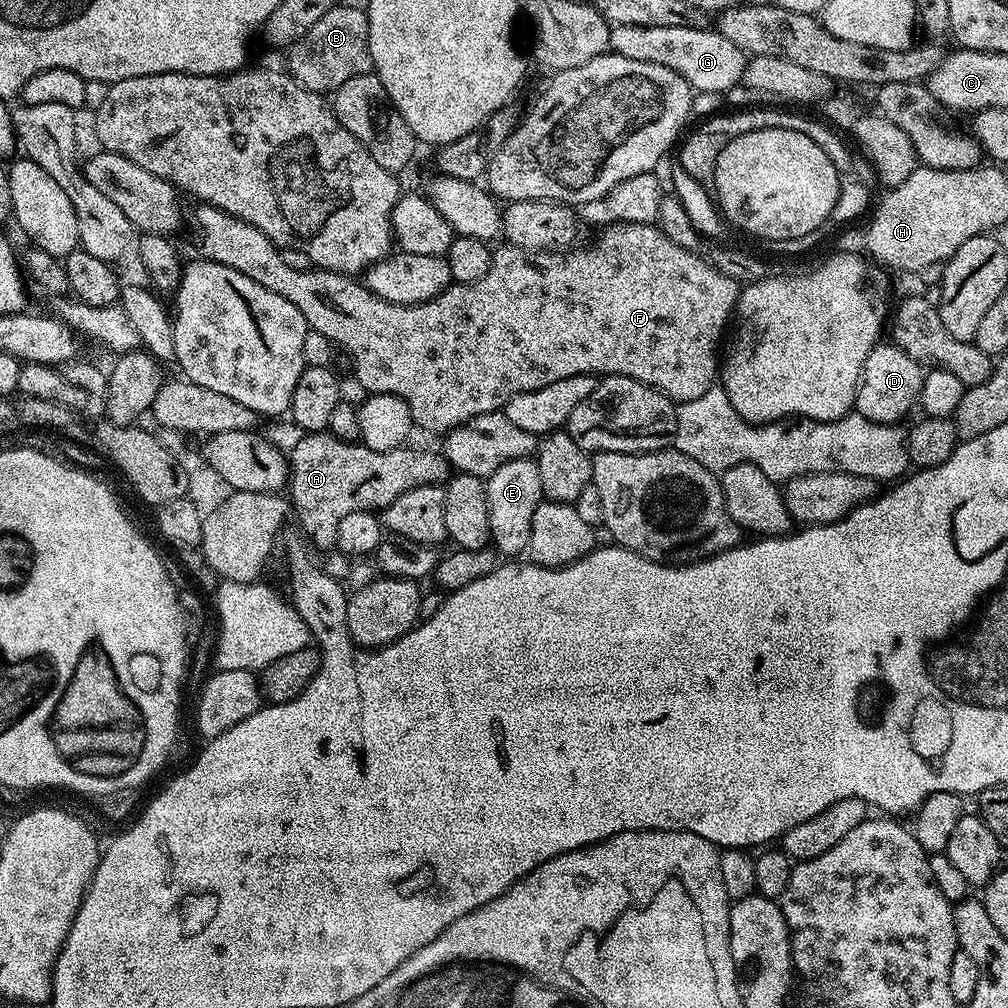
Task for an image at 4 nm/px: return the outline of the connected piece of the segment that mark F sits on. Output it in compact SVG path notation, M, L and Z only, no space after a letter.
M197 203L192 212L192 232L196 235L196 244L200 247L199 255L205 260L213 260L216 264L230 266L238 270L238 274L246 274L258 286L266 286L266 290L274 290L274 294L286 298L306 318L309 329L318 334L326 334L337 349L344 348L346 355L352 359L352 372L356 380L368 394L390 394L402 398L412 415L413 425L417 429L425 428L428 432L446 434L454 426L465 424L470 418L478 418L478 414L498 412L504 403L514 394L522 394L526 390L538 390L542 386L550 386L550 382L562 382L562 378L574 378L578 374L593 375L597 378L605 376L629 376L651 388L659 388L669 400L685 404L694 398L702 398L706 390L710 390L718 380L718 352L716 347L724 336L724 327L729 327L736 311L736 299L740 297L741 285L726 274L716 269L715 264L704 260L696 252L688 252L682 246L674 246L670 238L656 224L621 224L609 223L609 228L596 240L593 248L573 247L562 252L527 252L521 248L503 246L496 248L492 254L490 270L486 270L486 278L473 284L453 283L445 292L432 300L421 304L395 304L386 302L364 287L359 279L343 272L329 272L326 268L313 266L310 270L294 270L282 262L282 254L275 244L262 234L250 222L242 222L222 210L209 204Z

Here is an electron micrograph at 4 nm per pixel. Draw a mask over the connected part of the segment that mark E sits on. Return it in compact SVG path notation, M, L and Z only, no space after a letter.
M535 459L515 460L506 462L506 466L498 466L498 470L494 470L494 474L487 477L486 487L488 490L486 502L492 535L491 547L504 558L519 557L516 556L519 552L527 553L530 542L530 522L544 494Z

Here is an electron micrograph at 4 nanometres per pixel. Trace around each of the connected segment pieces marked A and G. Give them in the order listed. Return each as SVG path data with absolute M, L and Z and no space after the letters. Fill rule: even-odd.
M327 431L310 432L301 435L301 440L290 451L290 508L294 513L295 523L299 531L310 541L311 547L336 548L338 522L346 518L346 514L355 512L375 512L390 506L398 494L416 488L420 484L440 484L450 476L450 465L443 455L427 452L426 449L405 446L394 450L370 450L365 444L351 440L339 440Z
M615 26L609 34L611 51L617 52L622 58L634 58L634 62L650 62L658 66L666 66L674 70L697 93L714 91L726 93L744 78L746 54L730 38L722 38L722 34L711 27L687 28L686 26Z

